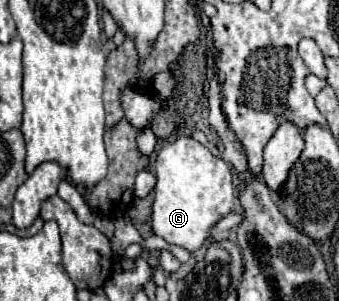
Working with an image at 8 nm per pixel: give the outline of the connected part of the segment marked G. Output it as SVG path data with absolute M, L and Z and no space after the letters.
M182 133L166 143L154 163L156 187L152 205L152 229L170 245L180 245L190 253L200 249L210 229L234 207L232 173L226 161L214 157L204 145Z

